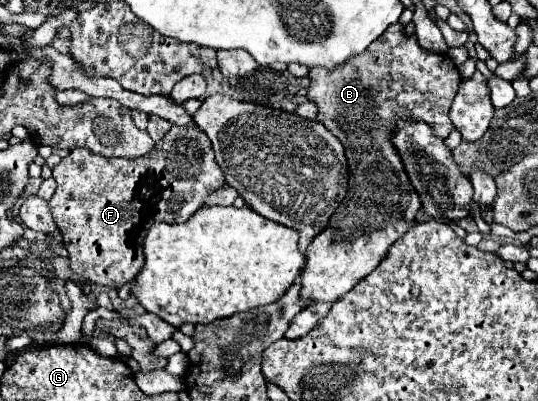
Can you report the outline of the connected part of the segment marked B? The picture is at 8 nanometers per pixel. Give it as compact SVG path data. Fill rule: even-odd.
M400 24L389 26L366 54L350 58L340 70L310 68L308 76L308 98L318 106L318 120L330 126L330 132L346 146L350 168L346 198L332 214L328 226L306 248L302 300L314 306L322 302L334 304L350 292L380 264L388 248L414 226L420 198L410 186L390 134L396 118L406 114L432 124L436 134L446 138L454 128L448 112L462 78L448 54L422 48L414 34L404 34Z

